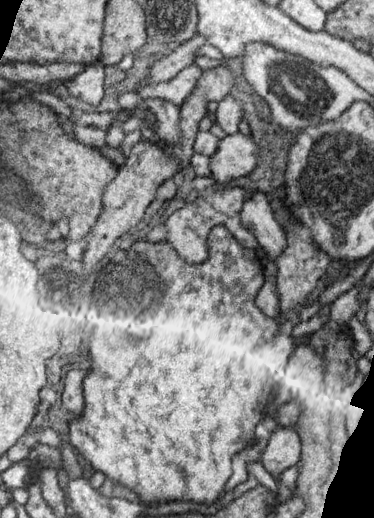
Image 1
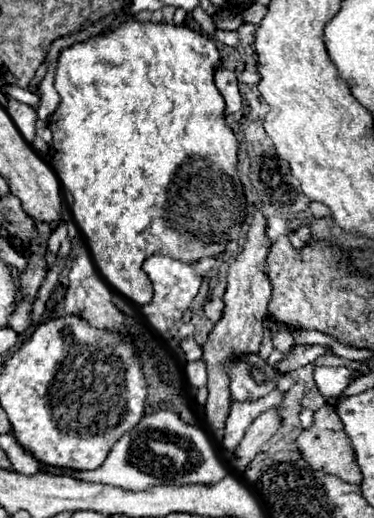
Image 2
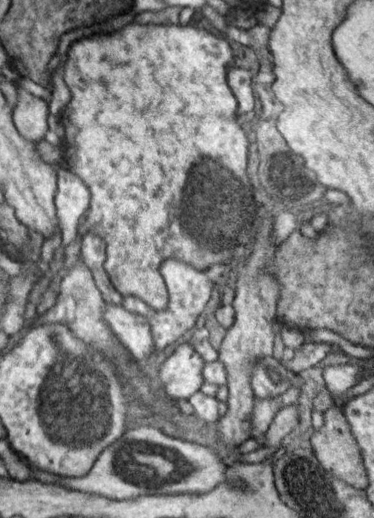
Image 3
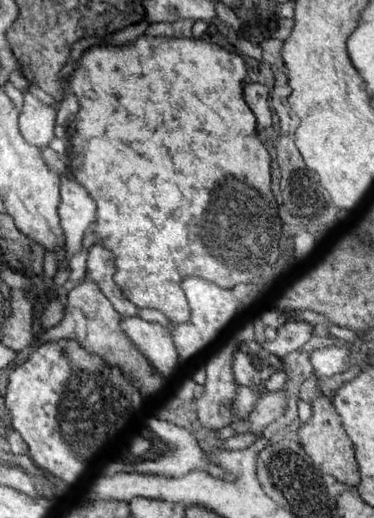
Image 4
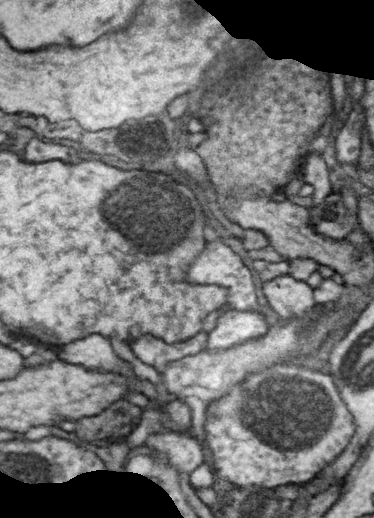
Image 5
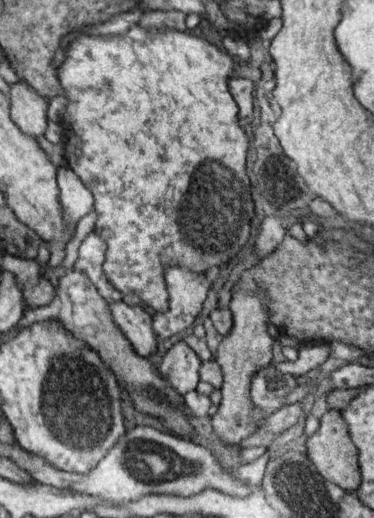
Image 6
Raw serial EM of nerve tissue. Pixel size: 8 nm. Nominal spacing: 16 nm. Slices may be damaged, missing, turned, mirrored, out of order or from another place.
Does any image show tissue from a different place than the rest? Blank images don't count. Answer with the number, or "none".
none

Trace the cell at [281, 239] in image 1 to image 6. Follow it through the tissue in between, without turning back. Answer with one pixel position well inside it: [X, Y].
[136, 323]

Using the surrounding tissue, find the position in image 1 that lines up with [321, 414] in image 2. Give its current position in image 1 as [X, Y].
[113, 57]

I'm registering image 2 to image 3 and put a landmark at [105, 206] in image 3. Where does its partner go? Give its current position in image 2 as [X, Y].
[87, 213]

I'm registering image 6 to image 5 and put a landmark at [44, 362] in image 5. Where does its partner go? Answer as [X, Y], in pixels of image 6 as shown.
[48, 156]

